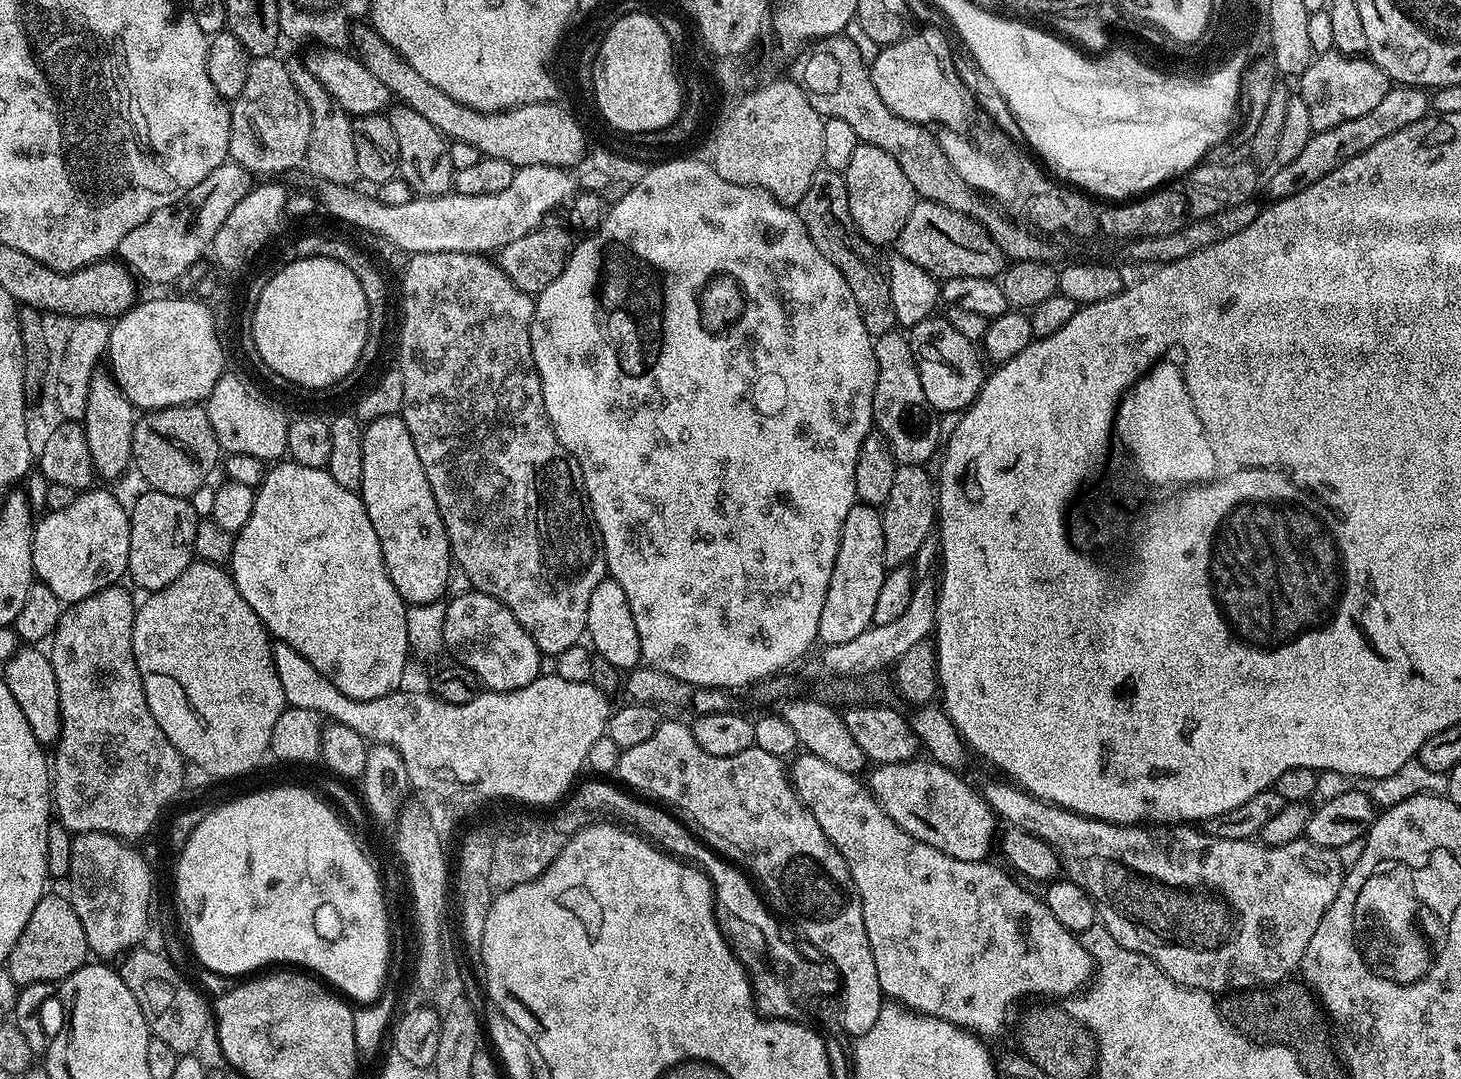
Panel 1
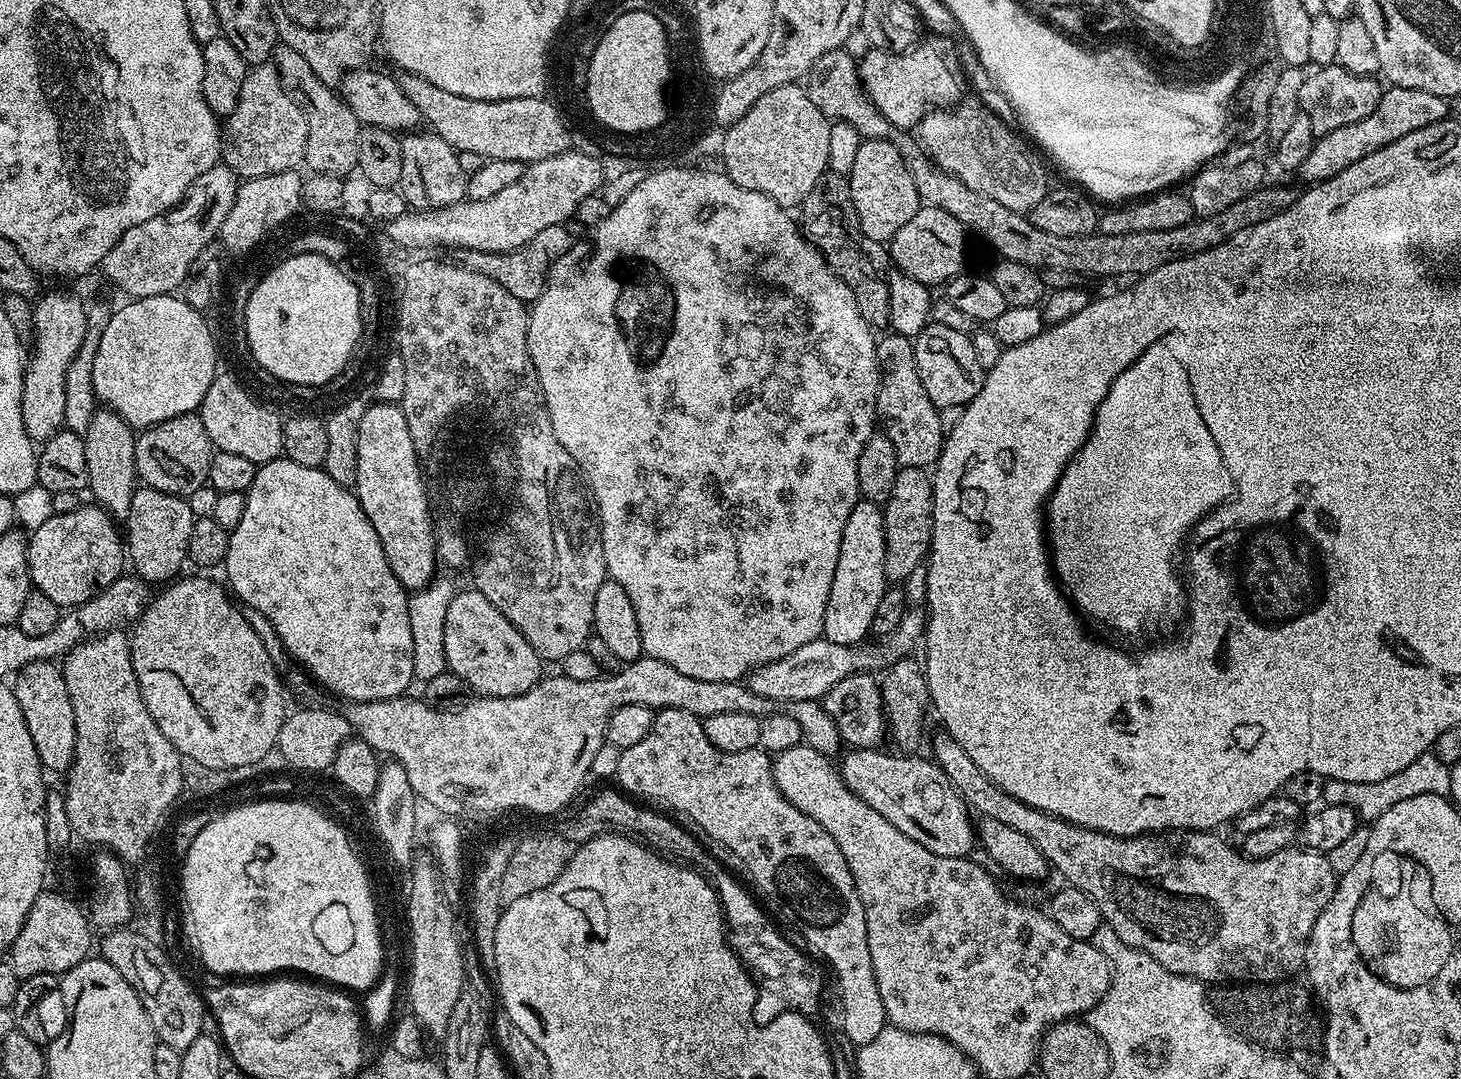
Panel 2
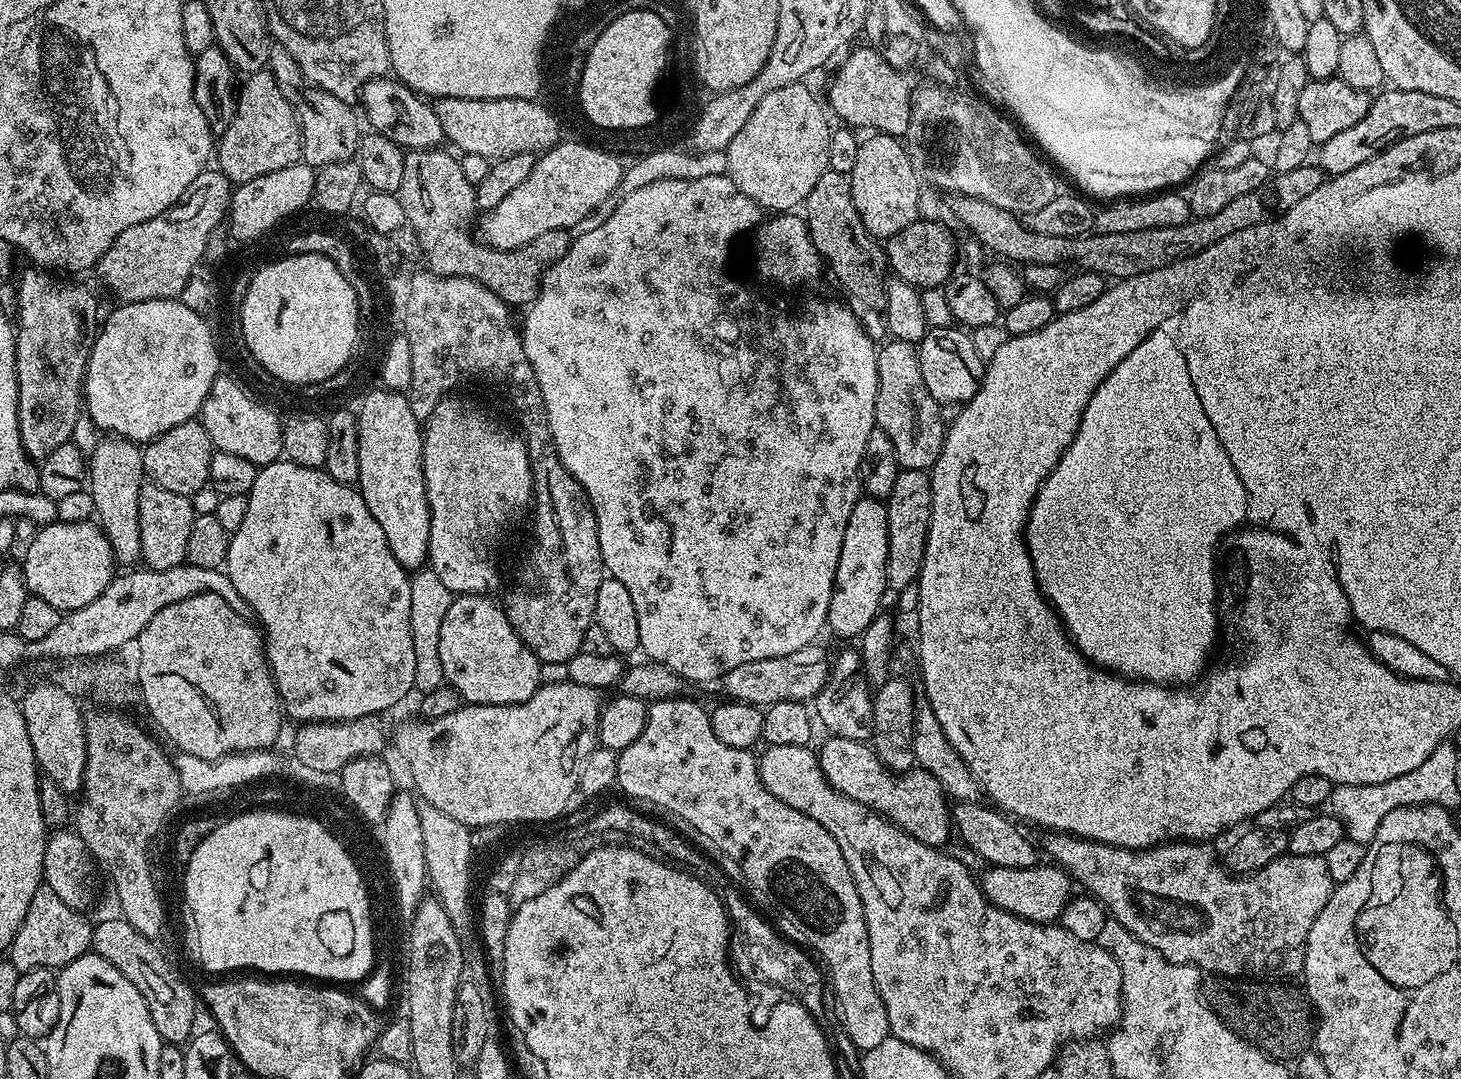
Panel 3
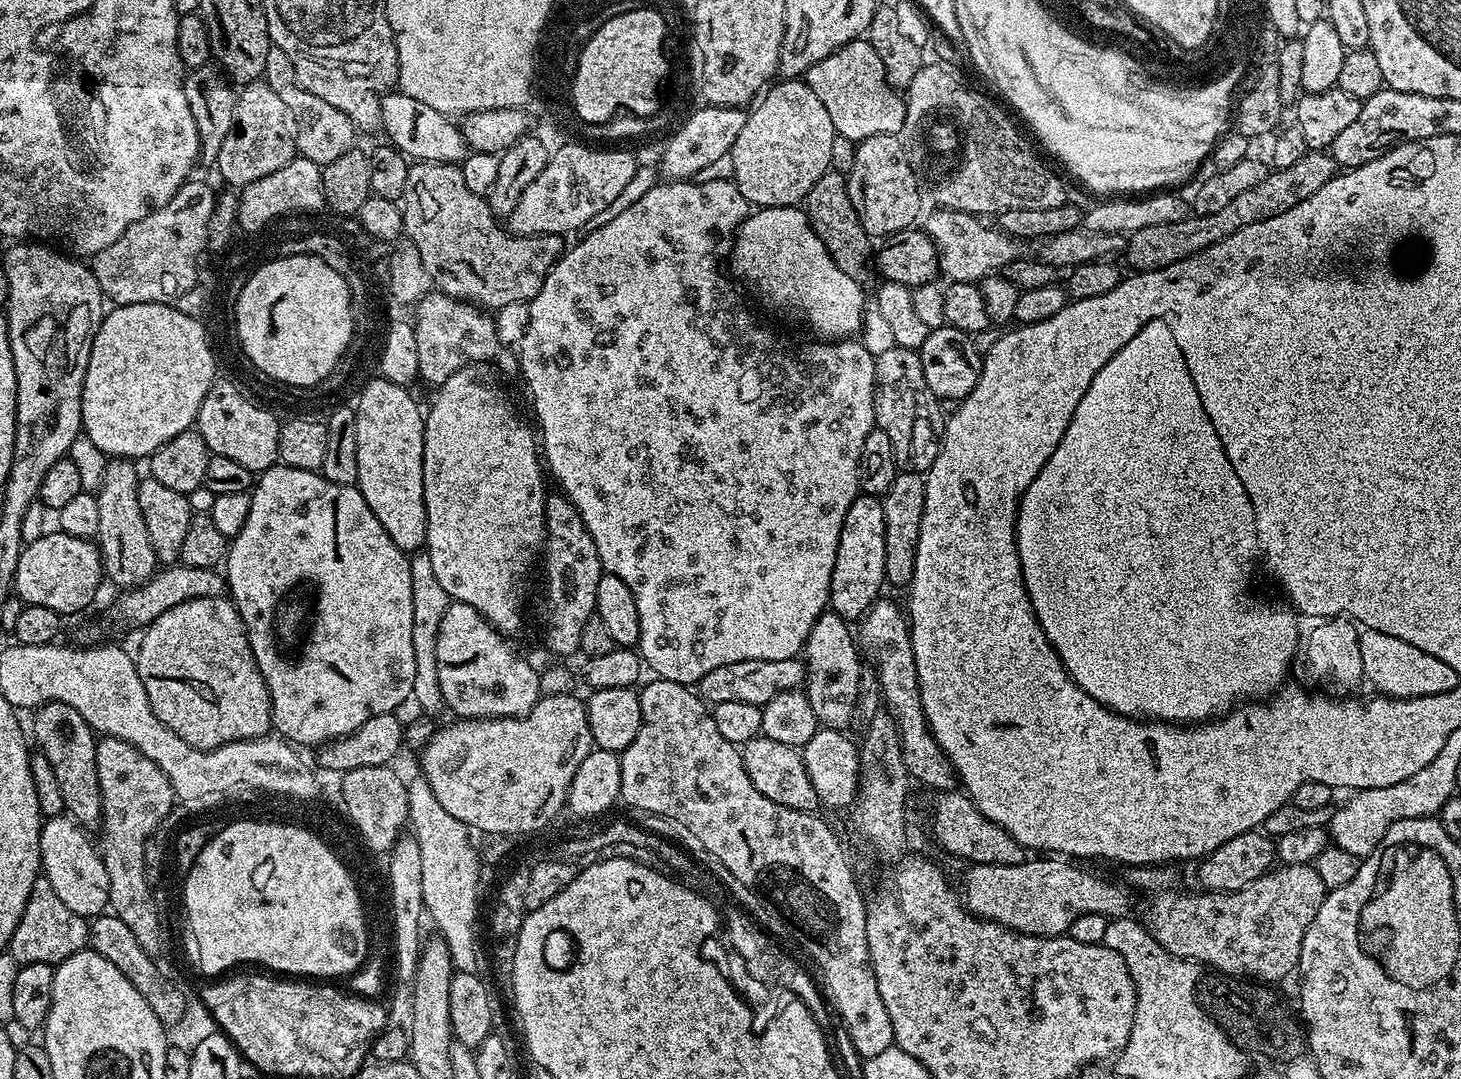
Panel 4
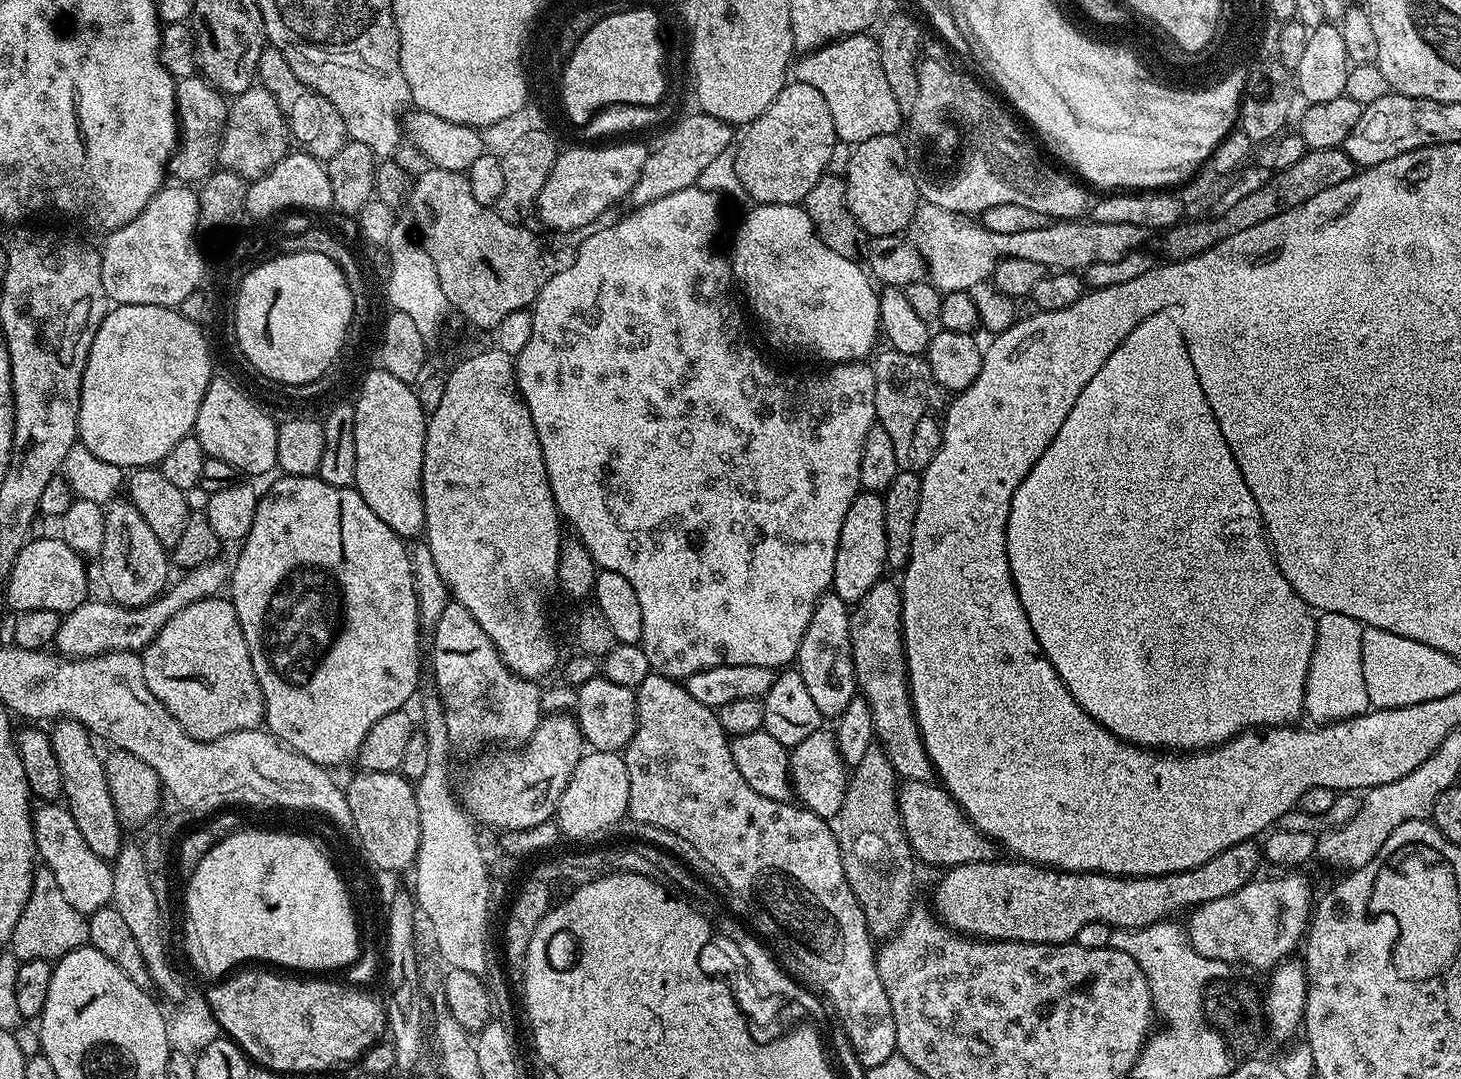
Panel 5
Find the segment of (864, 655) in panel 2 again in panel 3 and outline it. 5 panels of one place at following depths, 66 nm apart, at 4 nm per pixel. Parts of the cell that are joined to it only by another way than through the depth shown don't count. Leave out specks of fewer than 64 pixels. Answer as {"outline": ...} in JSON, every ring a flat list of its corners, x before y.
{"outline":[[819,643,802,646,802,650,794,650,794,654,786,654,782,658,758,658,758,662,742,662,742,666,734,666,722,678,724,696,729,700,767,706,774,702,798,700,815,701,828,681,830,656,820,649]]}

